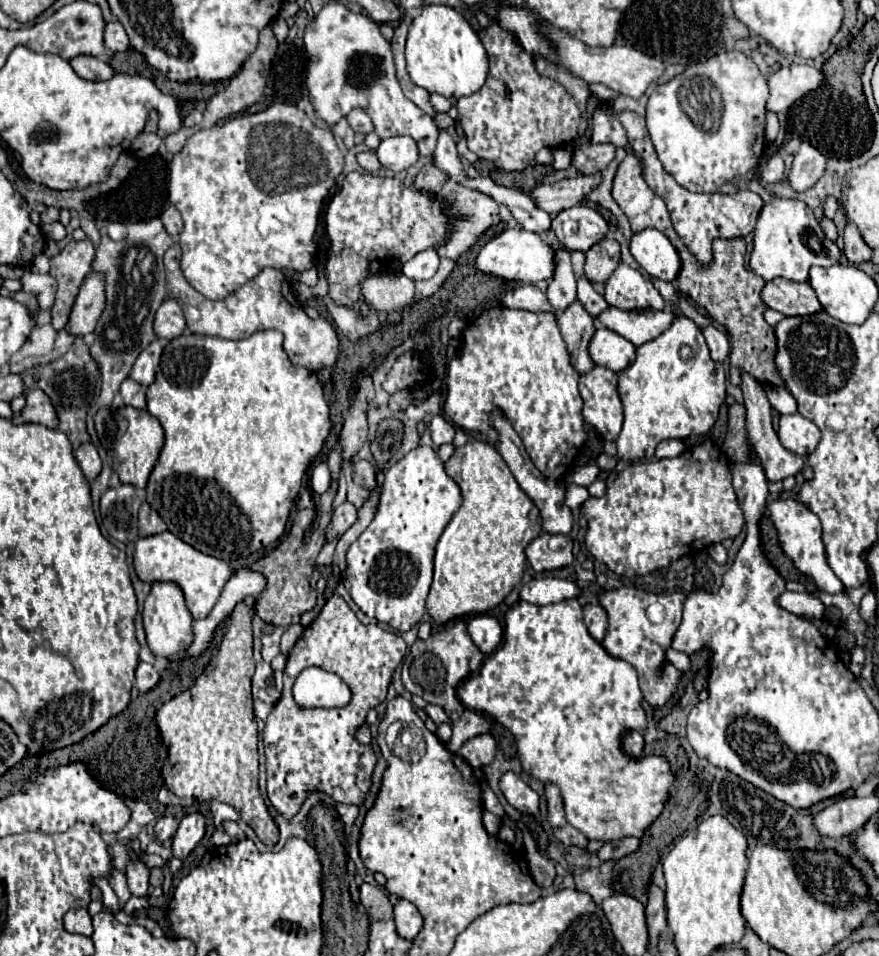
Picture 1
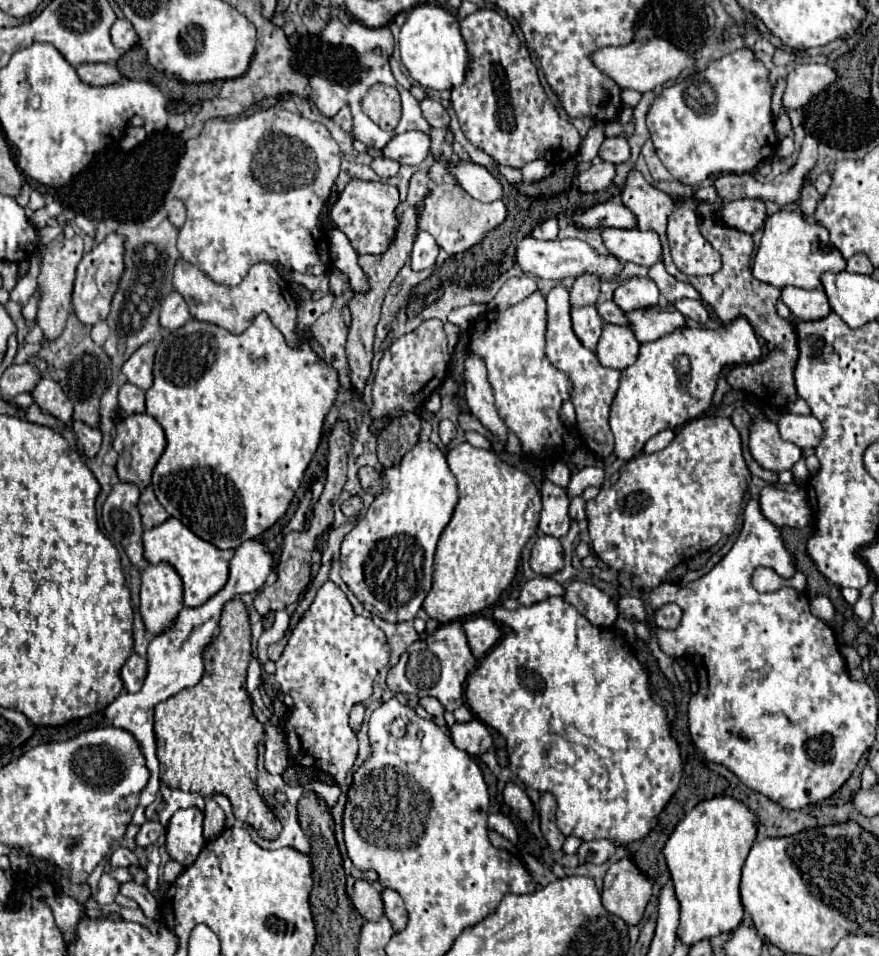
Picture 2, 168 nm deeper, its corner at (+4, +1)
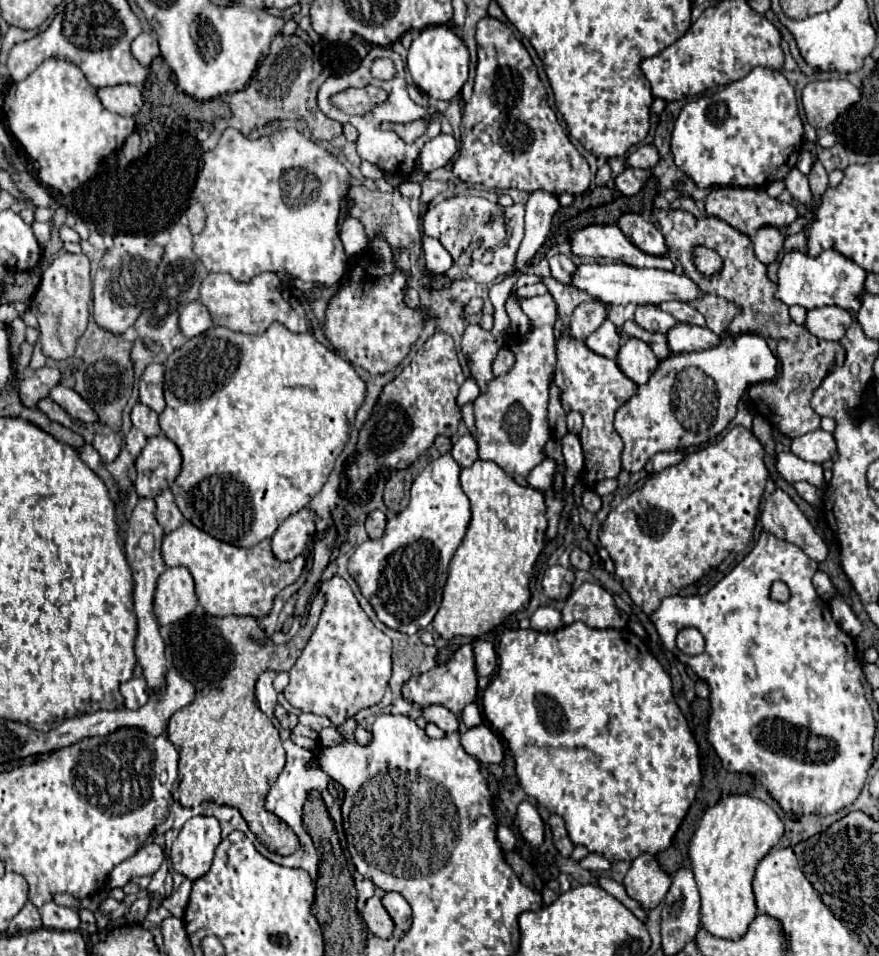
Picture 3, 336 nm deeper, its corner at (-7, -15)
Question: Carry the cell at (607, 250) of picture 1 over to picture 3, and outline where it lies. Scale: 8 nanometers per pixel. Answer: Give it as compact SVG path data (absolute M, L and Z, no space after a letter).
M583 302L583 304L579 304L573 310L571 322L569 322L571 338L585 342L589 338L589 334L595 332L603 324L605 318L607 318L607 314L605 314L605 306L601 302Z

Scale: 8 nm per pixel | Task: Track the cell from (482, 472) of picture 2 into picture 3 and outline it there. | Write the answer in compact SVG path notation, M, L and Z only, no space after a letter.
M477 460L471 468L461 470L461 484L463 492L471 502L473 516L461 546L451 558L449 578L443 588L443 602L433 618L433 630L445 640L451 640L455 636L481 638L495 626L499 626L507 616L521 612L529 606L531 598L529 580L533 574L535 560L545 546L545 530L547 530L543 494L535 488L525 488L517 484L495 462Z

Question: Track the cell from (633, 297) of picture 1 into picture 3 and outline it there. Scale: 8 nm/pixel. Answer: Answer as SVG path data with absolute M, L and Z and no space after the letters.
M651 304L637 306L635 322L637 322L641 328L645 328L647 332L661 332L661 334L669 332L669 330L677 324L677 320L675 320L671 314L667 314L667 312L663 312L663 310L657 310L657 308L651 306Z

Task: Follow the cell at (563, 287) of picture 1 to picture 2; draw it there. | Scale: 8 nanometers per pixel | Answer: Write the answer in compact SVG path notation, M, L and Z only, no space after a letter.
M562 284L554 286L548 296L548 332L546 332L546 356L548 360L562 372L566 372L572 380L572 396L570 402L576 408L576 420L578 430L584 438L584 442L602 458L608 458L614 450L614 436L608 426L610 418L610 406L618 390L618 378L620 372L614 368L602 368L596 360L596 354L580 344L576 334L572 332L570 322L570 290Z

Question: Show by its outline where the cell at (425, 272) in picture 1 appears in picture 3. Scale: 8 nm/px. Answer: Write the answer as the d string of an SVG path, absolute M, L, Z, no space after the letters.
M423 238L423 252L425 252L427 268L435 274L445 274L453 266L451 254L435 238Z

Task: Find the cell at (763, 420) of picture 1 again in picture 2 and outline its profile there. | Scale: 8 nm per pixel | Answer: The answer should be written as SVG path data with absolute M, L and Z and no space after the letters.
M754 418L750 426L750 452L754 460L772 472L790 470L800 458L802 450L780 438L778 426L766 418Z

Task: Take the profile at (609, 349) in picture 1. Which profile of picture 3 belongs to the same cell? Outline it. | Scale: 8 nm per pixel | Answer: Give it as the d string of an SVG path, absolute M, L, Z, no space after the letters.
M629 338L617 354L617 364L621 372L629 376L635 384L645 384L655 372L659 358L653 354L649 344L637 338Z

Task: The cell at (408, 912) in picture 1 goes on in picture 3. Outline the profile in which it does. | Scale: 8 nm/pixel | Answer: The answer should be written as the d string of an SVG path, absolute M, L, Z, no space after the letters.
M385 892L381 902L383 902L385 910L389 912L389 916L393 918L395 926L401 932L407 932L407 928L411 926L411 906L407 904L407 900L397 892Z

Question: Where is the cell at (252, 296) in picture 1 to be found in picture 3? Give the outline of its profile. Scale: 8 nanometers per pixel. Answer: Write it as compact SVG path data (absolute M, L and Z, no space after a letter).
M227 272L209 274L201 284L201 302L209 308L215 326L227 326L245 334L263 334L273 322L281 322L291 332L309 332L305 310L285 290L273 272L261 272L251 282L239 282Z

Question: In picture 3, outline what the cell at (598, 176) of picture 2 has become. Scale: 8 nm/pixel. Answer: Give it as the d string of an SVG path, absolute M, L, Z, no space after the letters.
M627 168L623 174L619 174L619 176L615 178L615 186L617 186L617 190L619 190L621 194L633 196L633 194L637 194L637 192L643 188L643 184L647 182L647 178L649 178L649 172L647 172L647 170Z

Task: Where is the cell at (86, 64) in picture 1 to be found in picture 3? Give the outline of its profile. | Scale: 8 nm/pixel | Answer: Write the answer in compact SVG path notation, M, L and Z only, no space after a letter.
M119 84L119 86L107 86L97 90L101 104L119 116L135 116L143 106L143 96L137 86L131 84Z

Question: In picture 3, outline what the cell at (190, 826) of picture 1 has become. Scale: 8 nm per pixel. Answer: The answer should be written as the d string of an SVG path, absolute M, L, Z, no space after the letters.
M215 816L189 818L171 846L173 870L197 880L213 862L213 852L221 842L221 828Z

